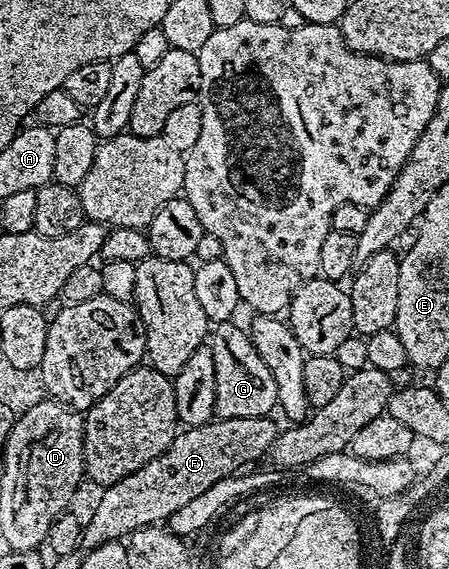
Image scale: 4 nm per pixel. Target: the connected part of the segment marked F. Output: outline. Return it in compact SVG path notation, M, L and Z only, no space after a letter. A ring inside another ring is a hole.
M266 416L257 418L229 418L228 420L216 419L210 424L202 424L197 428L189 428L180 431L174 438L170 446L155 460L150 460L141 470L121 478L121 482L108 484L102 489L99 501L95 504L95 509L91 512L91 517L83 524L82 547L90 550L102 544L108 544L114 540L122 541L124 538L132 536L138 528L149 528L162 525L170 521L181 506L186 506L188 502L193 502L197 494L205 494L217 482L221 482L227 476L236 475L240 471L242 464L251 464L254 460L259 460L270 453L275 442L277 427L274 419Z

